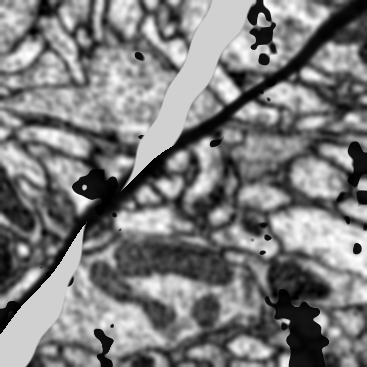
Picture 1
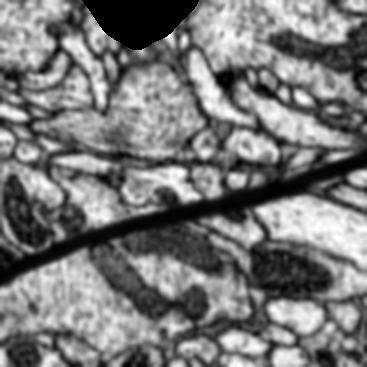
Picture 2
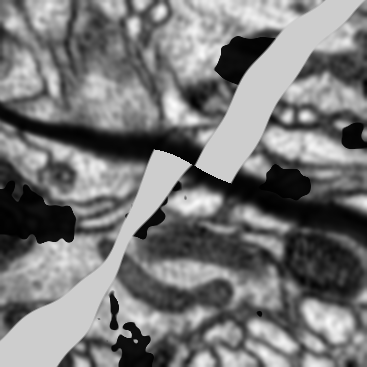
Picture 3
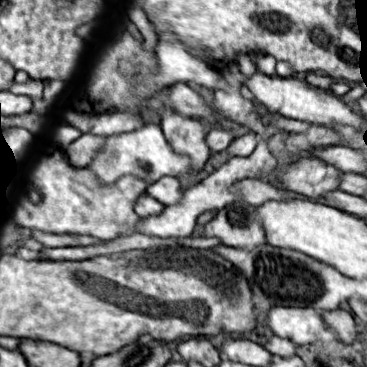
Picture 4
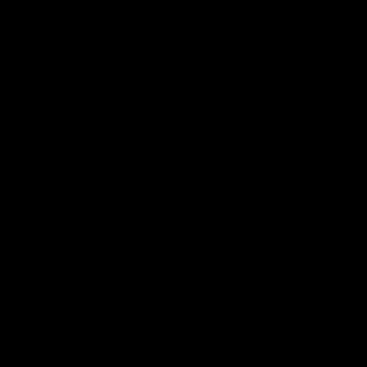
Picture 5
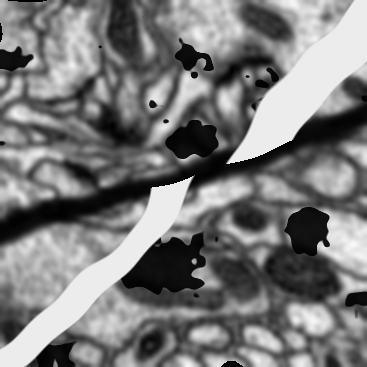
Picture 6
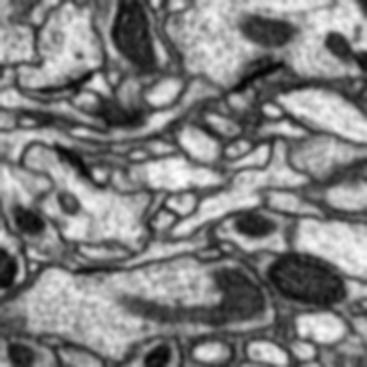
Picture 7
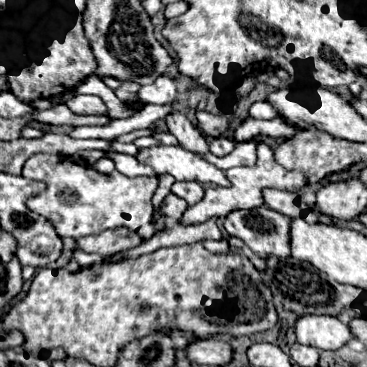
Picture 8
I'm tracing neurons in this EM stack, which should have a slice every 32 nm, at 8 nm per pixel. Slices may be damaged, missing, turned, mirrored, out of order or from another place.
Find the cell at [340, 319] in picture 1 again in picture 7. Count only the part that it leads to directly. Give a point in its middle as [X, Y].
[363, 324]

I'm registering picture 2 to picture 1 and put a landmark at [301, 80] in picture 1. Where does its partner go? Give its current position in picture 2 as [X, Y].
[298, 105]

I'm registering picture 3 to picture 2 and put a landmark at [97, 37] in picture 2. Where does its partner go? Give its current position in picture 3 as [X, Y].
[41, 14]

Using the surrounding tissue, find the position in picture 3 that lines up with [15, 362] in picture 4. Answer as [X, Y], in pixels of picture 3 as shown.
[84, 366]

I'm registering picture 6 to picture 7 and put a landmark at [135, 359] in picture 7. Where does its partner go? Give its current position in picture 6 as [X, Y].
[132, 345]

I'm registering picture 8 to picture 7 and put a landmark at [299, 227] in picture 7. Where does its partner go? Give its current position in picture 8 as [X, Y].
[292, 229]

